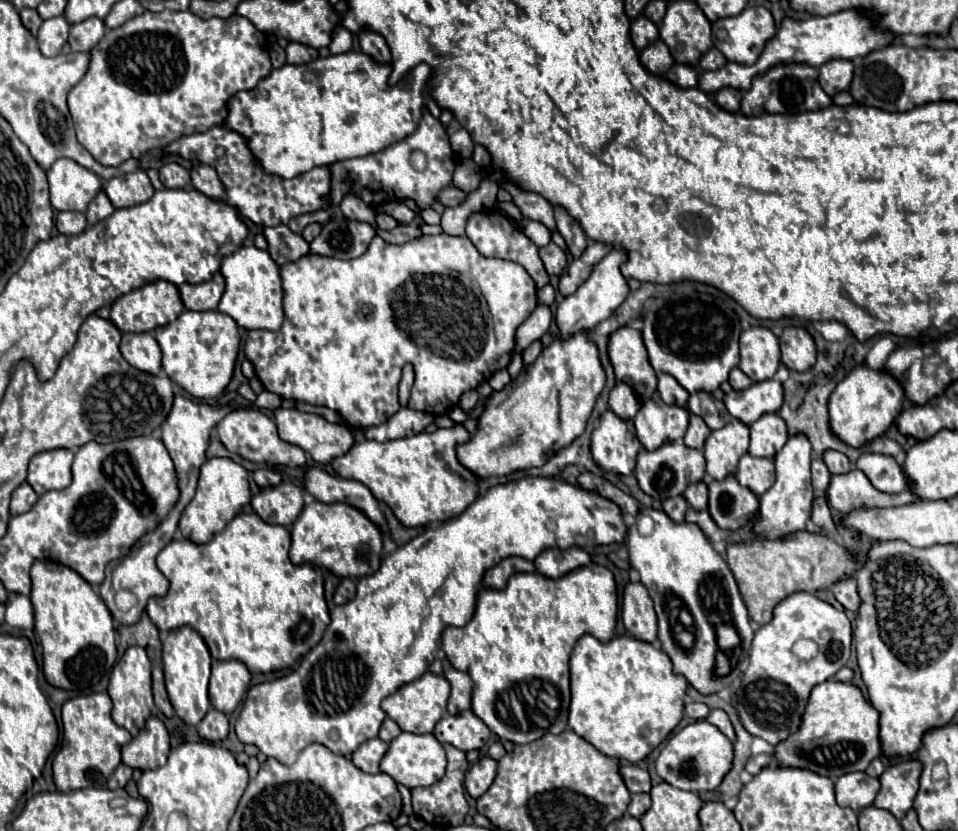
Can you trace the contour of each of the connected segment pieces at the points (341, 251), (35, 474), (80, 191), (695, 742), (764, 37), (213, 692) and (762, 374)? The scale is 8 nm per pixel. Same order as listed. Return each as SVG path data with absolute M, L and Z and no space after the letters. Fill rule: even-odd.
M335 216L323 226L321 234L309 246L313 254L349 260L363 256L373 236L375 230L369 224L359 224L357 220Z
M65 448L39 452L29 462L27 482L41 496L49 490L67 488L71 484L71 464L73 452Z
M59 158L47 170L47 178L51 188L51 206L55 210L85 212L89 202L101 190L101 182L91 170L67 158Z
M697 720L669 738L655 764L657 764L657 774L671 786L691 792L703 792L703 790L713 790L721 784L723 776L731 770L731 762L733 762L731 740L723 736L719 728L709 724L707 720Z
M747 6L737 16L713 22L713 44L729 62L755 64L775 32L775 20L767 8Z
M213 660L209 700L225 714L231 714L249 690L251 672L241 660Z
M755 326L741 334L741 362L739 368L753 380L769 380L777 372L779 360L779 340L777 336L763 328Z

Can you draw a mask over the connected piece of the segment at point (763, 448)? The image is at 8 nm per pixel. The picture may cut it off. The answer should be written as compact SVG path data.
M775 412L763 414L749 428L751 428L751 446L749 446L751 456L773 458L789 440L787 424L783 424L783 418Z

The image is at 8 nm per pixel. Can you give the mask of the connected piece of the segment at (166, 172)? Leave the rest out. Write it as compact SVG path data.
M177 162L165 164L159 170L159 174L161 174L161 182L165 184L165 188L185 188L191 182L189 172L181 164L177 164Z

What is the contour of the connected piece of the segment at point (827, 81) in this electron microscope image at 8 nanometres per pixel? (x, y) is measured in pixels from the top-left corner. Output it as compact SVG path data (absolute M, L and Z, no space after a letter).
M831 60L819 68L819 84L829 96L847 90L851 76L853 76L853 64L849 60Z

